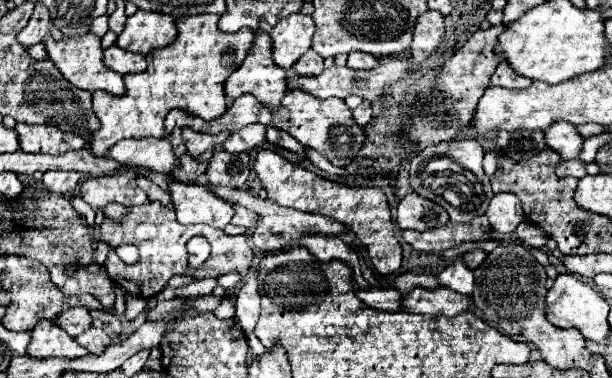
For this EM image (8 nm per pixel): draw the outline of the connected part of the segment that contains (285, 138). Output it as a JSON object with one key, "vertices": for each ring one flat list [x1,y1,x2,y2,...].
{"vertices":[[267,126,267,140,273,142,273,144,279,144,291,152,297,152,297,154,303,154,303,144,299,144,289,132,285,130,277,130,273,126]]}

